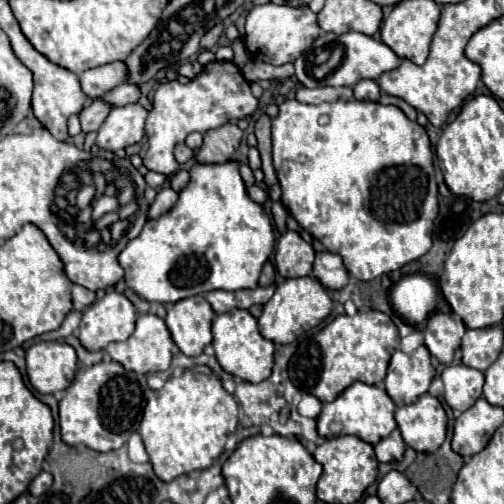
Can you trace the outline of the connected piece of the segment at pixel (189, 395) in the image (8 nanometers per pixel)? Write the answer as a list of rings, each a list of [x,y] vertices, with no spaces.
[[[205,365],[185,371],[181,377],[169,377],[163,389],[155,391],[147,401],[139,435],[143,437],[155,475],[173,481],[195,469],[207,469],[225,449],[227,437],[239,425],[239,405],[233,395],[223,389],[221,379]]]

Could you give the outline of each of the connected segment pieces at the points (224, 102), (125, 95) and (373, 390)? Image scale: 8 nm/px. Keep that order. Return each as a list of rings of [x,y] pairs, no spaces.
[[[213,61],[205,65],[205,69],[187,85],[181,85],[179,81],[167,81],[159,85],[159,89],[153,95],[153,109],[149,111],[145,123],[149,149],[143,157],[143,165],[149,171],[165,173],[171,177],[179,171],[179,163],[173,157],[173,149],[177,143],[185,141],[185,137],[193,131],[207,133],[229,121],[251,117],[257,111],[257,105],[259,103],[253,97],[249,83],[245,81],[243,73],[235,63]]]
[[[121,83],[121,85],[117,85],[117,89],[111,89],[101,99],[105,103],[109,103],[111,107],[123,107],[123,105],[135,103],[139,99],[139,87],[129,85],[129,83]]]
[[[355,381],[351,387],[347,387],[335,401],[323,403],[323,411],[317,419],[319,433],[325,437],[331,437],[331,423],[335,423],[335,437],[339,435],[355,435],[363,439],[365,443],[377,445],[381,439],[385,439],[393,429],[397,429],[395,421],[395,403],[385,393],[385,389],[367,385],[361,381]]]

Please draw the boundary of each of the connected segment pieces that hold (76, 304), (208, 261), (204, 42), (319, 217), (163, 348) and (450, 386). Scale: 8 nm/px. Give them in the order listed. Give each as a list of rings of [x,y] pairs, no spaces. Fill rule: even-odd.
[[[73,285],[73,309],[83,311],[87,309],[91,303],[95,301],[95,293],[81,287],[81,285]]]
[[[227,161],[227,163],[221,163],[221,165],[193,165],[191,167],[191,181],[189,185],[179,193],[179,201],[177,205],[161,215],[159,219],[153,219],[153,221],[147,221],[141,235],[133,241],[129,241],[129,245],[121,251],[119,255],[119,263],[121,267],[125,269],[125,283],[127,287],[131,287],[133,291],[139,293],[139,297],[147,299],[147,301],[157,301],[157,303],[175,303],[179,299],[185,299],[185,297],[193,297],[193,295],[203,295],[203,293],[209,293],[213,289],[223,289],[223,291],[237,291],[237,289],[255,289],[257,287],[257,281],[259,281],[259,273],[261,273],[261,267],[263,263],[269,259],[271,251],[273,251],[273,245],[275,245],[275,235],[273,235],[273,225],[271,225],[271,219],[267,217],[265,209],[261,205],[257,205],[255,201],[249,199],[247,191],[245,191],[245,183],[239,175],[239,163],[235,161]]]
[[[219,23],[219,25],[215,25],[215,27],[201,39],[201,49],[213,49],[213,47],[217,45],[221,33],[223,33],[223,25]]]
[[[297,99],[283,101],[279,105],[277,117],[273,119],[273,167],[277,171],[277,179],[279,179],[279,185],[283,191],[281,203],[285,205],[285,209],[289,209],[289,213],[297,219],[297,223],[303,229],[307,229],[315,239],[319,239],[327,251],[341,255],[347,271],[353,277],[357,277],[361,281],[375,279],[379,275],[401,269],[403,265],[419,259],[421,255],[425,255],[431,249],[429,235],[433,231],[433,221],[437,217],[437,195],[439,195],[437,183],[435,183],[433,151],[431,151],[431,143],[429,143],[425,129],[417,121],[409,121],[401,109],[397,109],[393,105],[381,105],[381,103],[357,101],[357,99],[321,103],[321,105],[305,105],[305,103],[299,103]]]
[[[145,313],[139,315],[137,327],[127,341],[109,343],[105,351],[125,369],[135,373],[155,373],[165,371],[171,363],[171,349],[173,349],[171,333],[165,321],[157,315]]]
[[[449,365],[443,375],[445,383],[445,401],[453,411],[465,411],[481,397],[483,389],[483,373],[479,369],[467,365]]]

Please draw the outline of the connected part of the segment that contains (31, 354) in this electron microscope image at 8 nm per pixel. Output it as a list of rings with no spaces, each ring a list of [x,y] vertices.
[[[41,341],[27,349],[27,377],[39,393],[67,389],[73,383],[75,371],[77,353],[67,343]]]

